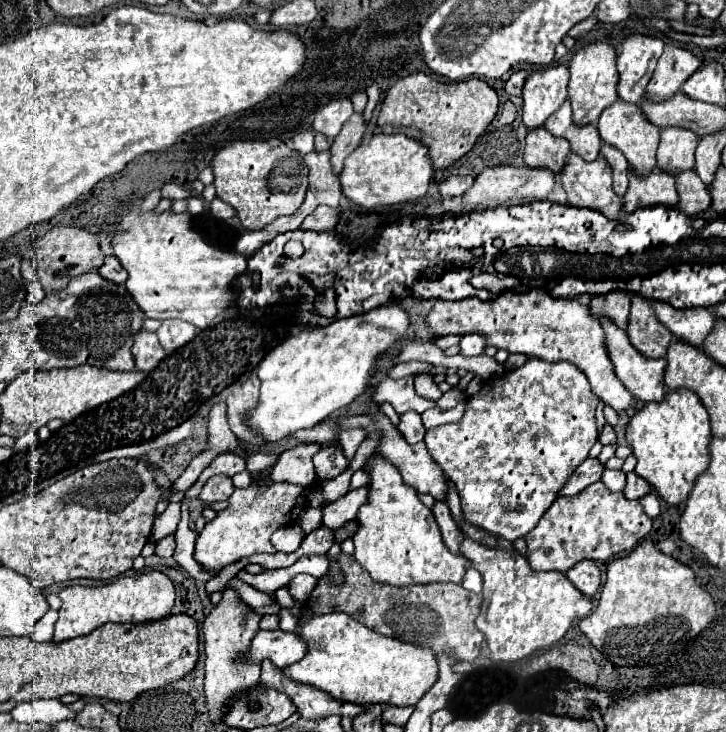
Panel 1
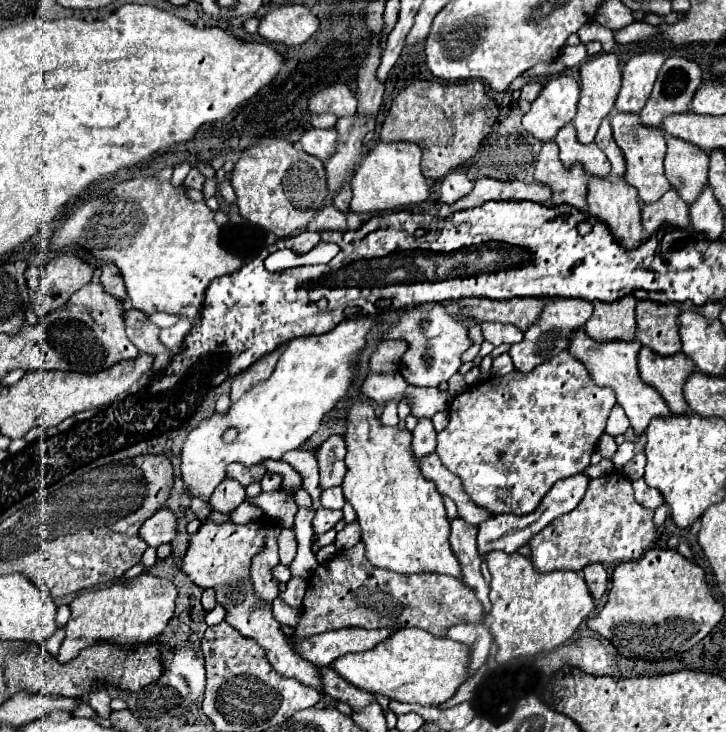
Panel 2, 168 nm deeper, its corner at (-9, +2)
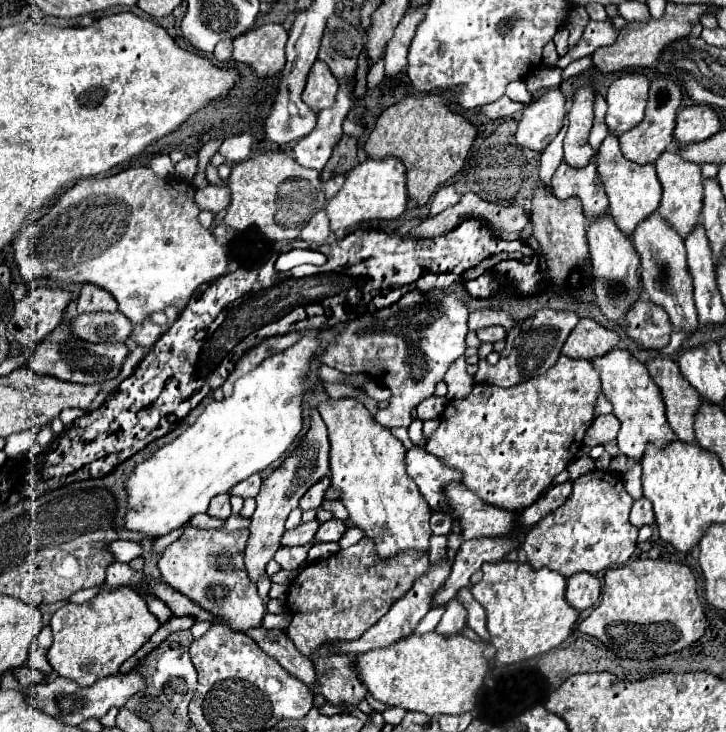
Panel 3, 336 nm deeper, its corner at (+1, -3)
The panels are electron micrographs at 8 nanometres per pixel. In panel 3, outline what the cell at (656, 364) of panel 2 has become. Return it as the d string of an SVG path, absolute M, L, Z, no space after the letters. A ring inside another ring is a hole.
M656 357L648 361L648 373L652 381L660 387L664 403L666 403L666 417L672 425L676 437L684 443L694 443L694 417L702 407L702 397L682 381L682 373L678 363L670 357Z

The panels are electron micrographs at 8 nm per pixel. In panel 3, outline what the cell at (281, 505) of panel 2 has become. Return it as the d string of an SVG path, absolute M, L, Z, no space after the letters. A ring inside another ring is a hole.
M312 538L309 543L298 547L280 547L274 555L274 560L284 570L297 569L308 556L309 549L314 545L315 539Z

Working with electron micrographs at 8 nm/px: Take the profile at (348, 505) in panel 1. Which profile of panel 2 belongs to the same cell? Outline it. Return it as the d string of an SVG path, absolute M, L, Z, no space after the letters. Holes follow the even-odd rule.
M320 508L320 510L316 510L316 516L314 516L312 526L314 526L314 530L318 534L322 534L322 532L332 530L336 526L336 522L340 522L342 518L344 518L342 510L326 510L326 508Z

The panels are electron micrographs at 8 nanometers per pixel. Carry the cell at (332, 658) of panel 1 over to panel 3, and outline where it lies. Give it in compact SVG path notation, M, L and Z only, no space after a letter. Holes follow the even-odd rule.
M436 631L424 635L408 635L388 647L372 649L358 657L358 673L366 689L376 701L388 707L404 707L426 715L458 715L478 707L478 693L488 673L484 657L486 643L466 639L462 635L444 637Z

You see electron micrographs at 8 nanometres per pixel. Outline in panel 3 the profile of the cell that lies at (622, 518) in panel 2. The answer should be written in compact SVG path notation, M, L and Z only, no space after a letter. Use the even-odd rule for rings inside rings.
M594 469L594 471L578 477L572 483L572 493L566 499L566 503L560 509L556 509L550 515L546 515L544 519L540 519L526 533L526 537L524 537L524 551L528 555L528 563L534 569L548 567L552 571L562 573L564 577L570 577L570 575L580 573L580 571L596 575L598 571L624 565L630 559L630 555L634 553L634 549L636 549L636 537L638 537L638 527L634 527L628 521L632 503L634 503L634 499L626 493L620 475L614 475L612 471Z

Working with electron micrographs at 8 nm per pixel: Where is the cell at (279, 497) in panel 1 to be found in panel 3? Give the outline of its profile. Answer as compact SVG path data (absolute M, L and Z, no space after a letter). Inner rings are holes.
M188 525L184 527L184 533L162 553L158 559L158 569L164 583L168 583L174 591L184 593L196 605L202 605L202 609L222 617L230 629L246 631L262 625L262 617L266 613L264 601L260 599L244 565L246 541L248 529L206 531Z

